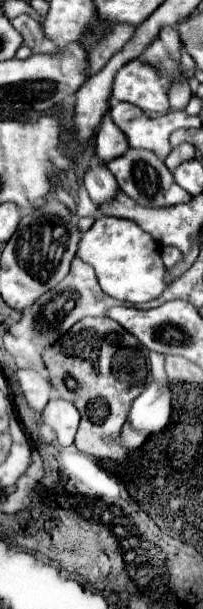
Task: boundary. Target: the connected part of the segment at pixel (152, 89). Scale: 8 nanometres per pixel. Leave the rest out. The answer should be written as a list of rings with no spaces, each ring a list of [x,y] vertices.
[[[137,58],[117,72],[113,82],[113,98],[135,104],[143,112],[165,114],[169,110],[169,88],[171,78]]]

